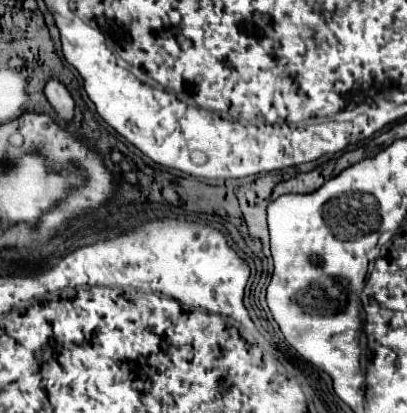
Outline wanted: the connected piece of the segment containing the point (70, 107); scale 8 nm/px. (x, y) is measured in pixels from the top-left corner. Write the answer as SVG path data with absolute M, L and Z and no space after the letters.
M50 77L46 81L44 93L46 93L48 101L52 103L52 107L56 109L60 119L72 119L72 115L74 115L74 99L70 97L66 85L58 77Z

